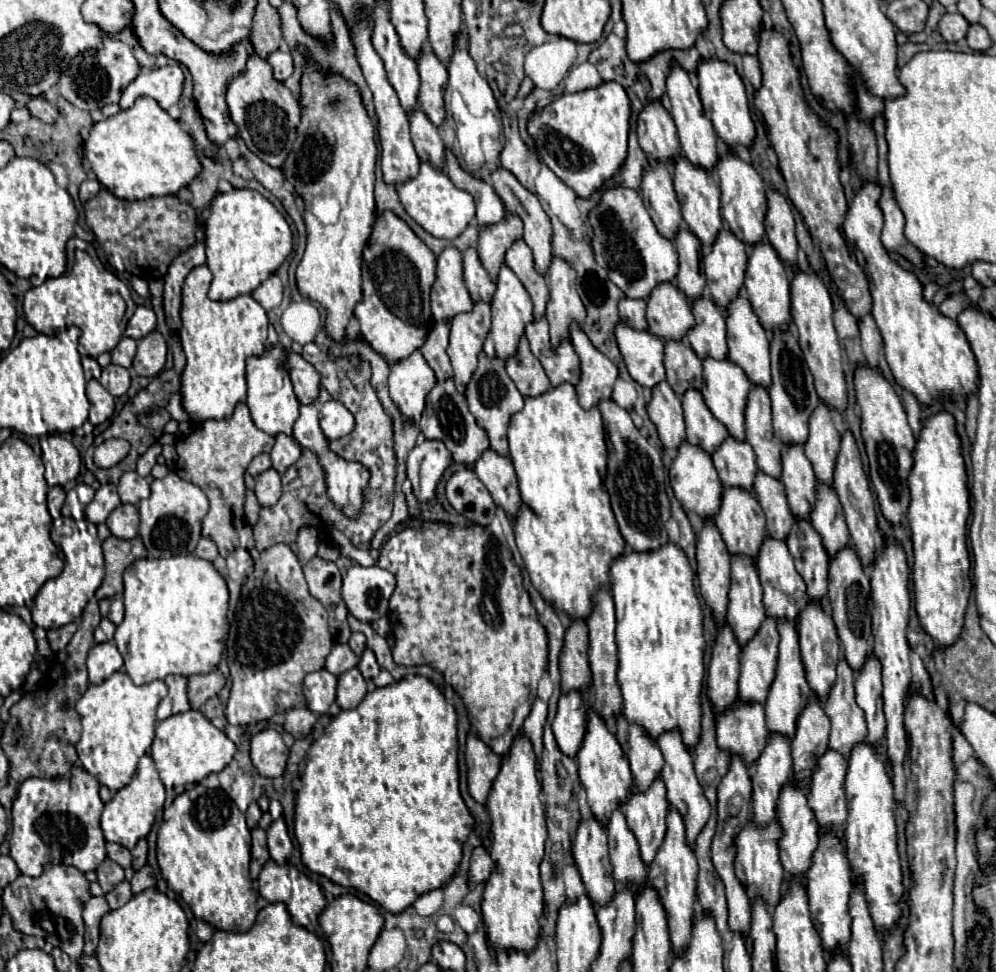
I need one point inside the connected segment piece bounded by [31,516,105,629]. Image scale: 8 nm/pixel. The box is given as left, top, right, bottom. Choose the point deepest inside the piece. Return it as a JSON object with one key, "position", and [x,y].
{"position":[61,600]}

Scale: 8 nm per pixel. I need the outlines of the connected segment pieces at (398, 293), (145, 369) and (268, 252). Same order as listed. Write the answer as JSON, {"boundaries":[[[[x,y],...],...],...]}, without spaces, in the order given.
{"boundaries":[[[[393,213],[377,215],[373,223],[373,233],[365,245],[363,251],[363,301],[357,303],[355,317],[361,325],[363,339],[381,355],[385,361],[395,363],[401,359],[407,359],[413,351],[421,349],[421,345],[427,339],[427,333],[433,327],[431,317],[431,287],[437,279],[437,259],[433,253],[429,253],[427,245]]],[[[151,331],[147,337],[137,341],[137,355],[133,359],[133,369],[137,375],[155,377],[167,359],[167,343],[159,331]]],[[[251,189],[217,193],[205,221],[207,267],[213,273],[209,297],[215,301],[229,301],[241,293],[253,293],[257,285],[277,271],[291,249],[293,239],[285,217],[261,193]]]]}

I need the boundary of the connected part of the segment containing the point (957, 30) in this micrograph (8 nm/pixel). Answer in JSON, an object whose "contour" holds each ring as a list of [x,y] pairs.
{"contour":[[[945,13],[939,21],[939,33],[947,43],[957,43],[967,35],[969,23],[961,13]]]}

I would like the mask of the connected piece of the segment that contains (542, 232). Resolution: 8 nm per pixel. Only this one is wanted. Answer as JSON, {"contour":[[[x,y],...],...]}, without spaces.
{"contour":[[[497,169],[493,175],[491,175],[491,181],[493,181],[493,187],[497,191],[497,195],[501,197],[507,213],[511,215],[517,215],[521,221],[523,221],[523,227],[525,227],[525,233],[523,233],[523,239],[525,243],[529,245],[529,249],[533,251],[533,259],[535,259],[535,269],[539,275],[547,275],[549,271],[549,265],[551,265],[551,259],[553,259],[553,245],[551,245],[551,239],[553,239],[553,229],[551,229],[551,221],[549,221],[549,215],[543,211],[537,195],[533,195],[531,191],[527,191],[515,177],[513,173],[505,171],[505,169]]]}

